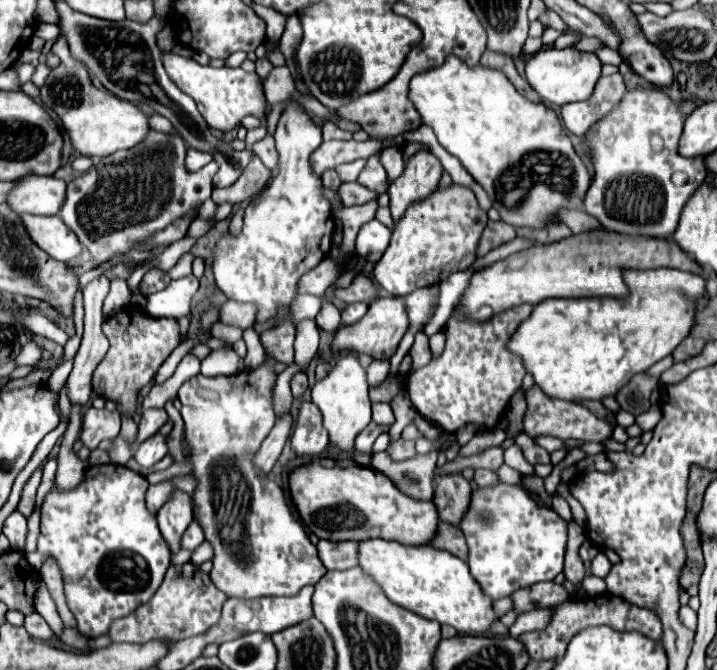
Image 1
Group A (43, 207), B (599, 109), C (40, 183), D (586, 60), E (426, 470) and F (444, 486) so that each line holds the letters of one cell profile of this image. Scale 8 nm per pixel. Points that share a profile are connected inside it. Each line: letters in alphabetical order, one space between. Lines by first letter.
A C
B
D
E
F

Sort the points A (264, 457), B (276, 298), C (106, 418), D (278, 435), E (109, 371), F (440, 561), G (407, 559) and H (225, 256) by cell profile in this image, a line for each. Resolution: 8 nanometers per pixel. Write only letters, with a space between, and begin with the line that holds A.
A D
B H
C
E
F G

